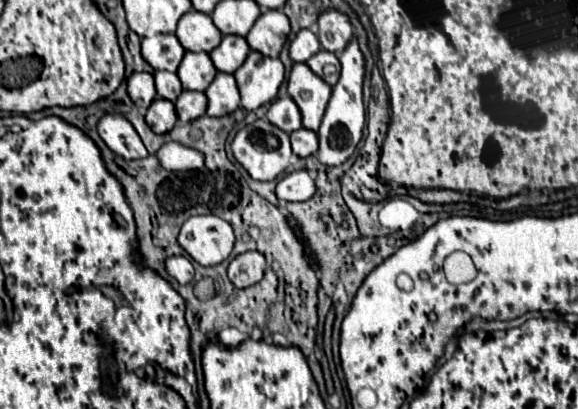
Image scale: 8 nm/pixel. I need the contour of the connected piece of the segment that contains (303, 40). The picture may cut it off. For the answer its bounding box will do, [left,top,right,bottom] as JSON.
[290,29,320,63]

